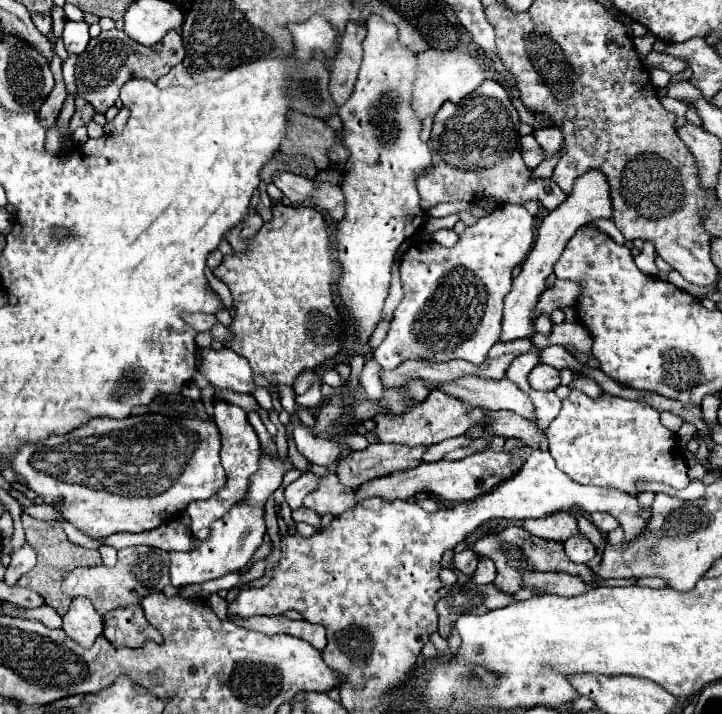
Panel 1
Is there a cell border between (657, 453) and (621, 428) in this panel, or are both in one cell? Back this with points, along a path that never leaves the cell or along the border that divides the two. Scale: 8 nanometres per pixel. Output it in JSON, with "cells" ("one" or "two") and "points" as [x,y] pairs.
{"cells":"one","points":[[652,454]]}

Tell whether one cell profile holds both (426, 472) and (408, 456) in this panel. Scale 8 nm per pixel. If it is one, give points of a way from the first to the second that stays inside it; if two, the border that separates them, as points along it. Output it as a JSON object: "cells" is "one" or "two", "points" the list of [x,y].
{"cells":"two","points":[[354,490],[363,485],[363,483],[368,483],[371,479],[390,475],[395,473],[395,471],[412,469],[418,467],[422,462]]}

